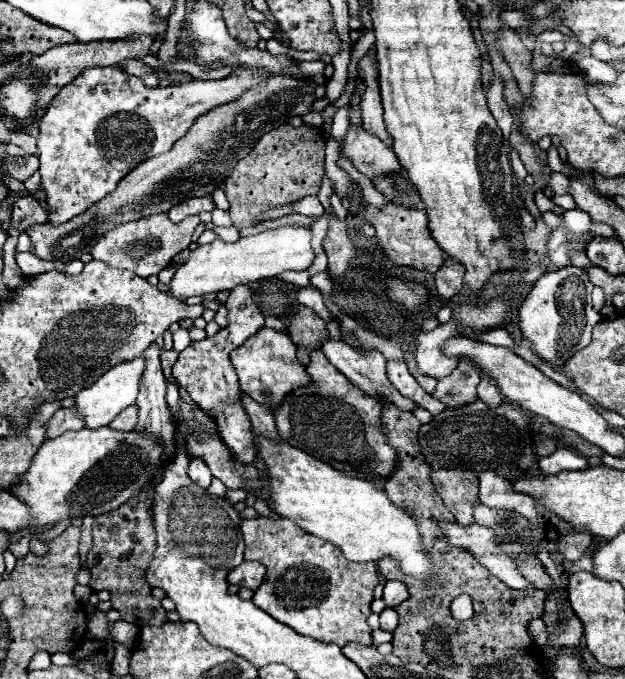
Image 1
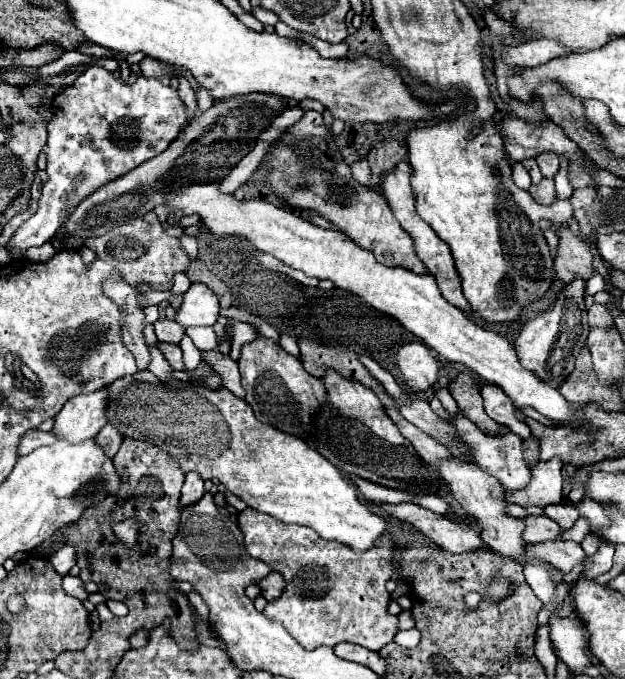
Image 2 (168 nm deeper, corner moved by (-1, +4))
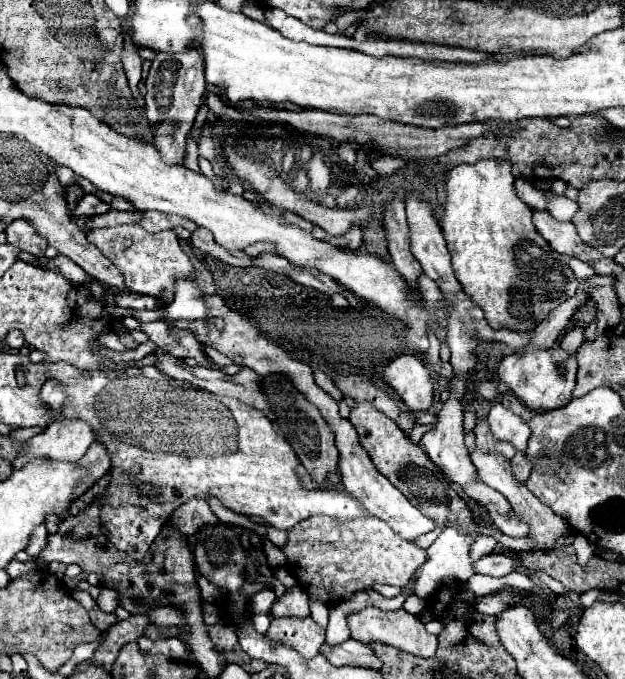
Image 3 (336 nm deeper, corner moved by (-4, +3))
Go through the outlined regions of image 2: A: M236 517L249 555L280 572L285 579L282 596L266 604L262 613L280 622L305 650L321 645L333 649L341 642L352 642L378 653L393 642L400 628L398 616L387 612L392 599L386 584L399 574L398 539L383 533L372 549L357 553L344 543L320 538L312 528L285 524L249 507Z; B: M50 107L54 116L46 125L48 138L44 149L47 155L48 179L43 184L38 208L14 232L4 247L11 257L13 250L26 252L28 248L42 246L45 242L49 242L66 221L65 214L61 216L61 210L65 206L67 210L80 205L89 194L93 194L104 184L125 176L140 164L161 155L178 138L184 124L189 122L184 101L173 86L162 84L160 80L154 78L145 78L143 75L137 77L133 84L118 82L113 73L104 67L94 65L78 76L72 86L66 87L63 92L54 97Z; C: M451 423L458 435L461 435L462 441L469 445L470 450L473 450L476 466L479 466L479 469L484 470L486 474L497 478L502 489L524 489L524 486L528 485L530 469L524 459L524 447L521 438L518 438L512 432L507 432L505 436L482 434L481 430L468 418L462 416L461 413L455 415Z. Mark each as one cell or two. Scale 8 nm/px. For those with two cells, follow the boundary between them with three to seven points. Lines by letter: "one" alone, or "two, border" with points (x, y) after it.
A: one
B: one
C: one

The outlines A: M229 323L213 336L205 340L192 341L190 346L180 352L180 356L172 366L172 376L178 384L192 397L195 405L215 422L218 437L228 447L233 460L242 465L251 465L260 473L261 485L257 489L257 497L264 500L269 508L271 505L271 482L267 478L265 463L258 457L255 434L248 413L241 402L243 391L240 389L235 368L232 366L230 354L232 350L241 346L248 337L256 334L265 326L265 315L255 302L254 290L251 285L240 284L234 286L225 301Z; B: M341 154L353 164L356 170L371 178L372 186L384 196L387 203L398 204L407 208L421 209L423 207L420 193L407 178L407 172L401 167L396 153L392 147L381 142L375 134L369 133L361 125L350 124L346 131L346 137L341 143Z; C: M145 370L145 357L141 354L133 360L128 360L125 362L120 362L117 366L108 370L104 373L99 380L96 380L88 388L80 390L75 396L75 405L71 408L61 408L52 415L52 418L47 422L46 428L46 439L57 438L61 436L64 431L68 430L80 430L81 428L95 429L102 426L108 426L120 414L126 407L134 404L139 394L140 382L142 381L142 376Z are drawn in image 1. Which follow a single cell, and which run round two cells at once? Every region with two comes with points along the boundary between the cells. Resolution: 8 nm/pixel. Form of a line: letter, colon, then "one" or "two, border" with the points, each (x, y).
A: one
B: two, border (401, 168), (386, 173), (371, 178)
C: two, border (75, 404), (76, 412), (85, 426)

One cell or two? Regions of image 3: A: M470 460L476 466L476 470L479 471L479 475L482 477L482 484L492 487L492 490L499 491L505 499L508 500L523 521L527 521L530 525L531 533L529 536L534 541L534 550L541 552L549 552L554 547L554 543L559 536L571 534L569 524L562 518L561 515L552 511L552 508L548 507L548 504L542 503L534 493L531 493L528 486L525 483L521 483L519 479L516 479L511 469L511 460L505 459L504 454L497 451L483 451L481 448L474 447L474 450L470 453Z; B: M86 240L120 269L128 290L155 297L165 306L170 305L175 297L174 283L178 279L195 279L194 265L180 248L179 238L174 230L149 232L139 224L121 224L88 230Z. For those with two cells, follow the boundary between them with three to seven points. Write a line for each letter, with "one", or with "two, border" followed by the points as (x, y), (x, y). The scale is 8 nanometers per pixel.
A: one
B: one

